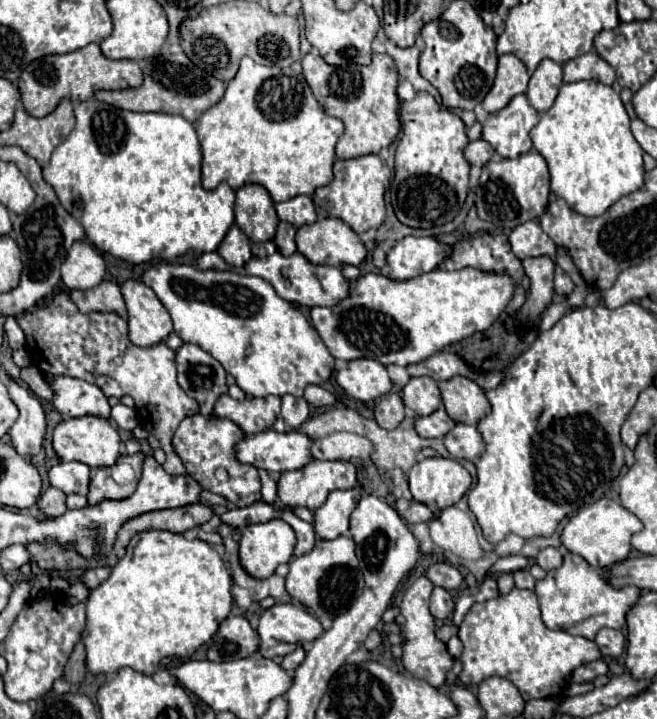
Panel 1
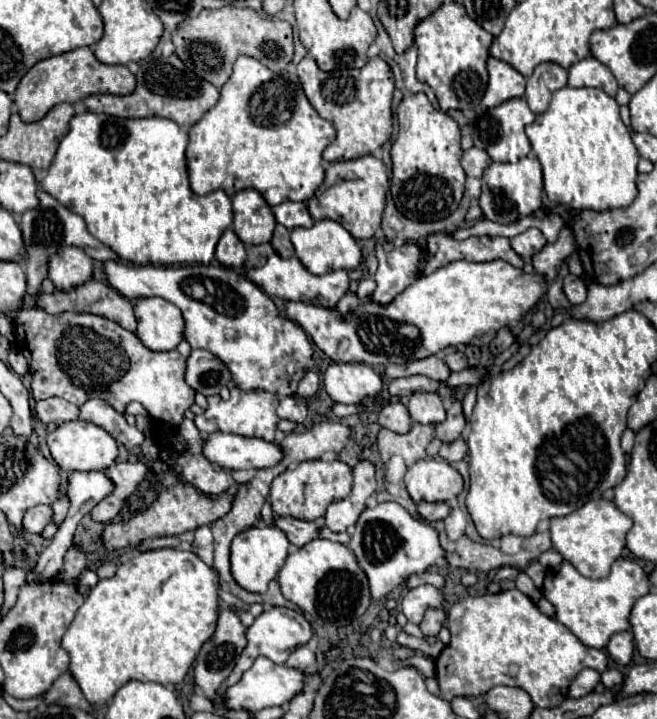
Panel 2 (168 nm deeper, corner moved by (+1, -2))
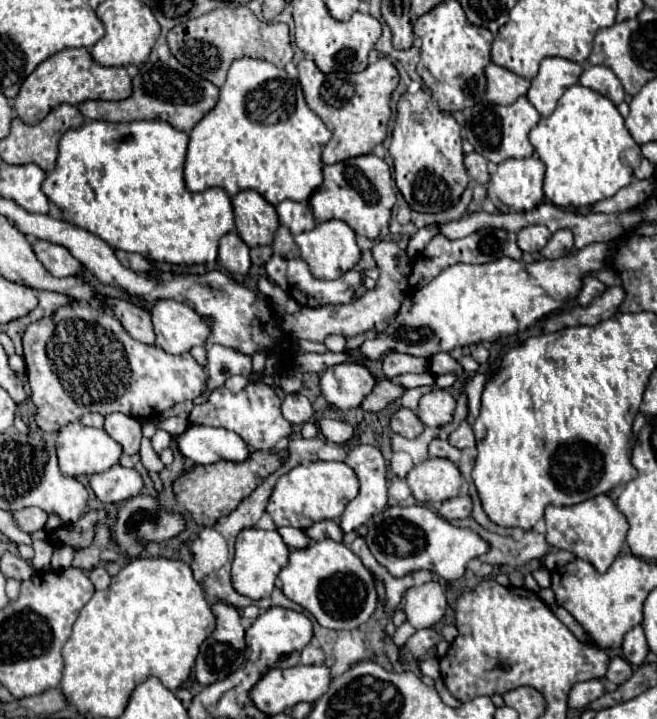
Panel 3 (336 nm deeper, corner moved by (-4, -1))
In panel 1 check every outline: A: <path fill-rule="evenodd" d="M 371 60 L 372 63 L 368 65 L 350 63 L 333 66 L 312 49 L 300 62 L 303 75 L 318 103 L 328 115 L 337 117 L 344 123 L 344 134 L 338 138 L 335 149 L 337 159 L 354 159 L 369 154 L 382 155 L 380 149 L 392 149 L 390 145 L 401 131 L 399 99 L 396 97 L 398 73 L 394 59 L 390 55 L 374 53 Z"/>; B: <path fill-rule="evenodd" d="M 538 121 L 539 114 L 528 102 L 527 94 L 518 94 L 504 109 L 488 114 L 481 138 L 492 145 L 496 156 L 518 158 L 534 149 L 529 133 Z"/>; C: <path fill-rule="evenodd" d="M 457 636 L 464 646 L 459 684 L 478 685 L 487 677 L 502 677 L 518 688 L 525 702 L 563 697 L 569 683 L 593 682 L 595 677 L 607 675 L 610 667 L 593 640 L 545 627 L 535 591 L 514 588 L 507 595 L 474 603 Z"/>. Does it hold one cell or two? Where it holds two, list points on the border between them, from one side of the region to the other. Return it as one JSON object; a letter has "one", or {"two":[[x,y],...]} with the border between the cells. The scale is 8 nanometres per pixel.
{"A":"one","B":"one","C":{"two":[[603,658],[600,657],[580,664],[570,674],[571,681]]}}

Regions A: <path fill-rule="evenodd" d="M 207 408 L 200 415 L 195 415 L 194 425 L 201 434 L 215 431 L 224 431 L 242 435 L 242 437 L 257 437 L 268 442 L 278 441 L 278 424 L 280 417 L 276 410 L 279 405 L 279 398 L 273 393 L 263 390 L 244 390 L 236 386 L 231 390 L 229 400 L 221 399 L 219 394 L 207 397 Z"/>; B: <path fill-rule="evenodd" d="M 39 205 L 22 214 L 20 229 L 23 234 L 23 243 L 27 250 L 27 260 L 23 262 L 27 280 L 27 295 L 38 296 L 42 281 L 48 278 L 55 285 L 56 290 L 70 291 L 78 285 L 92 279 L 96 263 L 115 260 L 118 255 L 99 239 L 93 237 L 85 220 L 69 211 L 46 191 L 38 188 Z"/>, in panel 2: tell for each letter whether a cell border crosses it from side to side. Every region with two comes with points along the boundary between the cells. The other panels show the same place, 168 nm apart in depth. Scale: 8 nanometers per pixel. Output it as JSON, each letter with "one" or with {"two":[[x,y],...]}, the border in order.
{"A":"one","B":{"two":[[95,263],[78,246],[63,246],[47,261],[48,277]]}}

